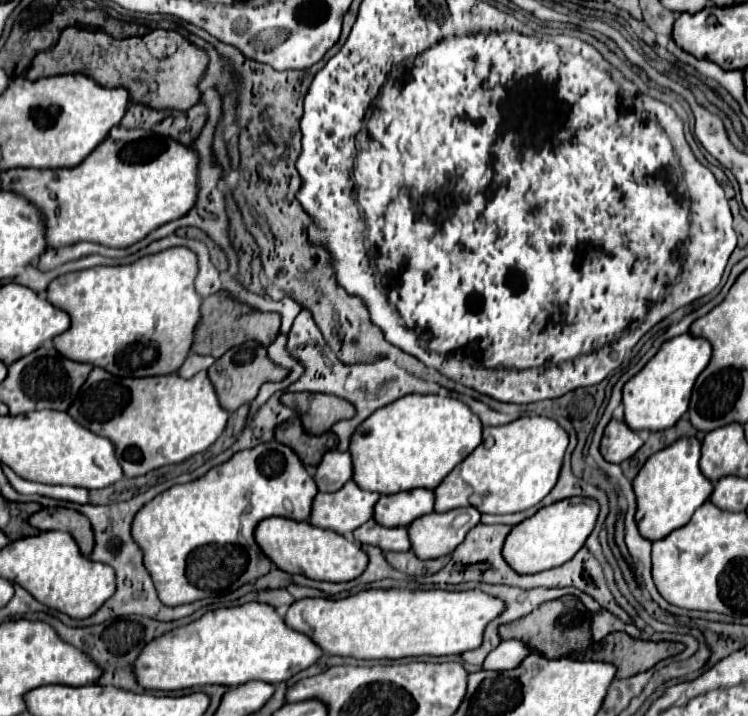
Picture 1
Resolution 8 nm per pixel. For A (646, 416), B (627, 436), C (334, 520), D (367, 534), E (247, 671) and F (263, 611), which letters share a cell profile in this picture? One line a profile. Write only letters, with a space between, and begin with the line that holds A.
A
B
C
D
E F

